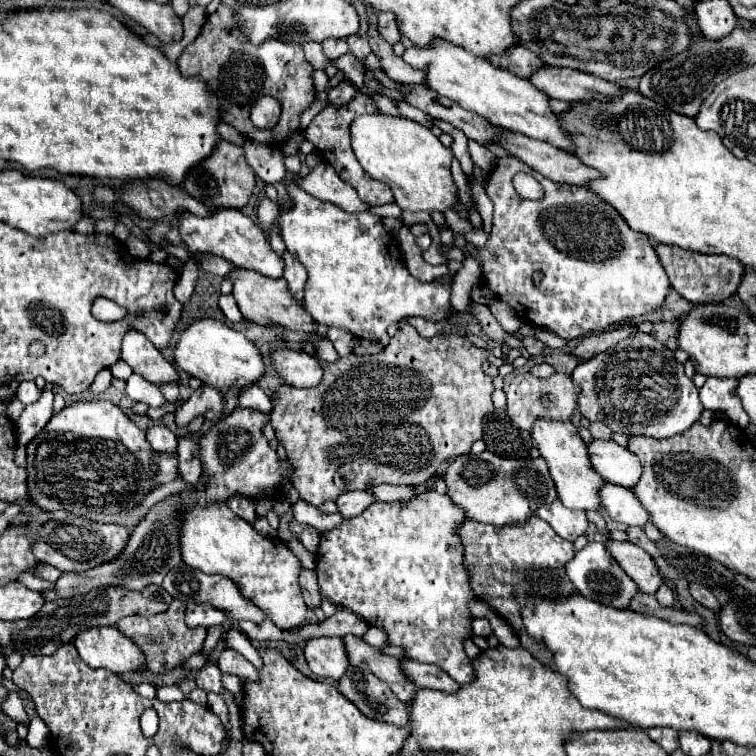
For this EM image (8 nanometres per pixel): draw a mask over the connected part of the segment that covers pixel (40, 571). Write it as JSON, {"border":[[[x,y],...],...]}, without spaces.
{"border":[[[40,563],[40,567],[36,565],[36,569],[32,569],[32,575],[38,577],[38,579],[42,579],[42,581],[50,581],[52,583],[60,575],[60,571],[56,567],[52,567],[52,565]]]}

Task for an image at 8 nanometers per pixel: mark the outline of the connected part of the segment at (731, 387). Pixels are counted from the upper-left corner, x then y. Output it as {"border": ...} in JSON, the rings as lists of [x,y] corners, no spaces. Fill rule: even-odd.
{"border":[[[708,377],[704,387],[700,389],[700,401],[706,409],[722,411],[730,417],[732,423],[736,423],[740,429],[746,429],[750,419],[746,411],[740,405],[740,397],[736,395],[738,381],[736,379],[720,379],[720,377]]]}

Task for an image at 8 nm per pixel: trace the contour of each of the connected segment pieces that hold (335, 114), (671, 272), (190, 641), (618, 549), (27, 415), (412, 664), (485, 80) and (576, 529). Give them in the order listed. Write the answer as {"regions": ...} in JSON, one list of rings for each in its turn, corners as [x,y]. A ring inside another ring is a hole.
{"regions":[[[[356,95],[348,105],[340,107],[340,109],[326,105],[326,107],[312,119],[312,123],[306,127],[304,137],[308,139],[310,143],[314,143],[316,149],[322,153],[322,157],[338,171],[338,175],[340,175],[344,181],[348,181],[348,183],[358,191],[358,197],[360,197],[366,205],[386,205],[386,203],[392,203],[392,201],[394,201],[394,195],[392,195],[390,187],[384,185],[384,183],[380,183],[380,181],[376,181],[376,179],[372,179],[372,177],[360,167],[360,163],[358,163],[358,159],[356,159],[356,155],[354,155],[354,151],[352,151],[352,147],[350,147],[350,133],[348,133],[350,123],[352,123],[356,117],[360,117],[360,115],[364,115],[364,113],[372,113],[372,111],[376,111],[376,107],[370,103],[368,95]]],[[[656,245],[656,255],[668,273],[670,285],[690,303],[722,303],[736,293],[736,287],[744,275],[744,267],[726,255],[704,255],[698,251],[680,249],[674,245]]],[[[174,599],[168,605],[168,611],[162,611],[160,615],[154,617],[128,617],[128,619],[120,619],[120,623],[116,623],[116,629],[120,629],[124,635],[128,635],[128,639],[132,639],[140,651],[144,651],[146,657],[146,671],[150,673],[168,673],[174,667],[182,665],[182,661],[186,661],[190,655],[200,653],[204,637],[206,637],[206,629],[204,627],[186,627],[184,623],[184,609],[186,605],[180,599]]],[[[606,541],[604,547],[608,553],[612,553],[626,575],[638,585],[640,593],[656,593],[656,589],[664,583],[654,559],[638,545],[628,541]]],[[[44,389],[40,399],[32,405],[26,405],[22,415],[14,421],[16,437],[20,445],[26,445],[52,417],[52,397],[54,393],[50,389]]],[[[400,659],[400,667],[404,675],[408,675],[410,683],[414,683],[420,689],[438,689],[446,693],[454,693],[460,685],[448,677],[440,667],[436,665],[426,665],[426,663],[416,663],[414,659]]],[[[432,39],[428,47],[414,45],[406,49],[403,58],[410,67],[424,71],[424,85],[438,95],[444,95],[460,107],[482,115],[492,125],[522,133],[538,141],[546,141],[554,147],[568,151],[570,141],[564,131],[560,131],[560,125],[556,123],[558,117],[548,107],[548,97],[534,89],[528,79],[520,79],[508,71],[492,67],[484,57],[476,57],[462,47],[454,47],[452,43],[440,39]]],[[[560,501],[538,507],[536,515],[540,519],[544,519],[546,523],[550,523],[550,527],[556,531],[556,535],[560,535],[566,541],[574,541],[578,535],[584,535],[586,527],[588,527],[588,519],[586,519],[584,511],[566,509]]]]}

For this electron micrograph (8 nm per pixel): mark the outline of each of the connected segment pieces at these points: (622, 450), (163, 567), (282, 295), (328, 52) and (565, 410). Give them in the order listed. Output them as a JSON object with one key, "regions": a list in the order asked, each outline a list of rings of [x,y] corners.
{"regions":[[[[594,439],[588,445],[588,457],[592,469],[608,483],[634,487],[642,475],[640,461],[626,447],[620,447],[614,441]]],[[[182,493],[182,495],[172,495],[166,501],[158,503],[148,511],[148,515],[132,529],[132,535],[128,537],[128,543],[122,551],[120,557],[102,563],[102,567],[92,567],[82,573],[62,573],[54,589],[40,591],[44,595],[44,601],[52,603],[52,599],[68,599],[68,595],[82,595],[84,591],[92,591],[98,587],[124,587],[128,591],[138,591],[144,589],[146,585],[160,585],[164,575],[182,563],[180,559],[180,547],[178,547],[178,521],[176,521],[176,511],[180,503],[194,503],[196,497],[194,493]]],[[[234,267],[228,273],[228,279],[232,281],[232,287],[234,287],[232,289],[232,295],[234,295],[236,303],[238,303],[244,319],[256,321],[260,325],[276,323],[276,325],[282,325],[282,327],[292,329],[292,331],[304,331],[304,333],[312,333],[314,331],[314,321],[306,315],[304,307],[290,297],[288,285],[286,285],[286,279],[284,277],[272,279],[272,277],[260,275],[258,271],[252,271],[252,269]]],[[[326,39],[322,43],[322,49],[324,49],[324,55],[328,59],[338,59],[340,55],[348,53],[348,45],[346,45],[346,39]]],[[[522,371],[514,377],[510,385],[504,387],[506,393],[506,413],[514,421],[516,427],[530,431],[534,419],[572,419],[576,413],[576,385],[572,383],[572,377],[566,373],[554,373],[548,379],[532,377],[530,373]]]]}

